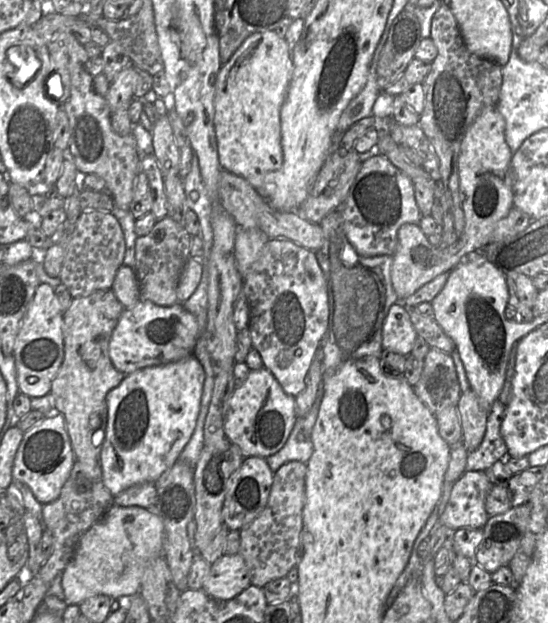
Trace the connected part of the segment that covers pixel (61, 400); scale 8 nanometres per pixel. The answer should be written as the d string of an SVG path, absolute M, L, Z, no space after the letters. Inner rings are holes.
M107 289L99 290L86 296L73 298L69 308L64 311L63 314L64 357L52 382L50 395L53 400L54 408L62 414L65 419L66 429L75 459L88 465L94 465L100 461L100 451L107 424L107 393L117 387L126 376L113 366L108 354L112 331L123 310L124 307L118 301L114 292L111 289ZM91 416L99 416L102 419L101 427L95 431L89 426Z

